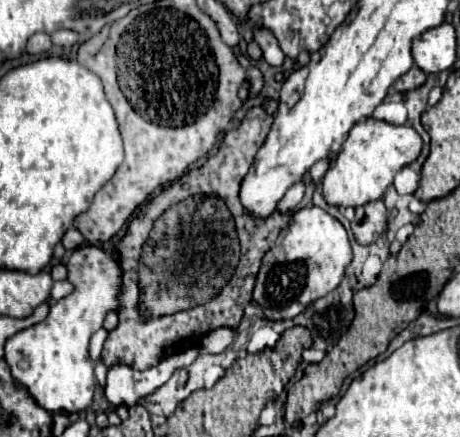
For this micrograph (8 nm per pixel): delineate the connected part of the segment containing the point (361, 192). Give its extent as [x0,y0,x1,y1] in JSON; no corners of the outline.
[323,118,423,208]

